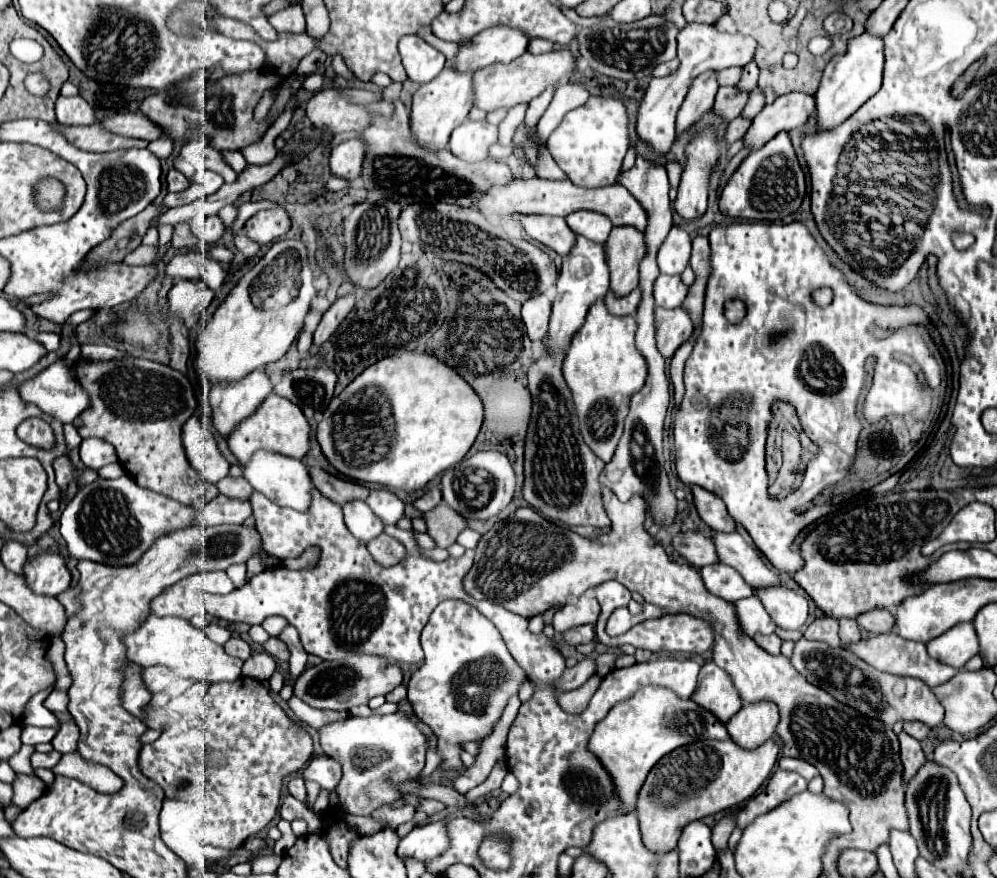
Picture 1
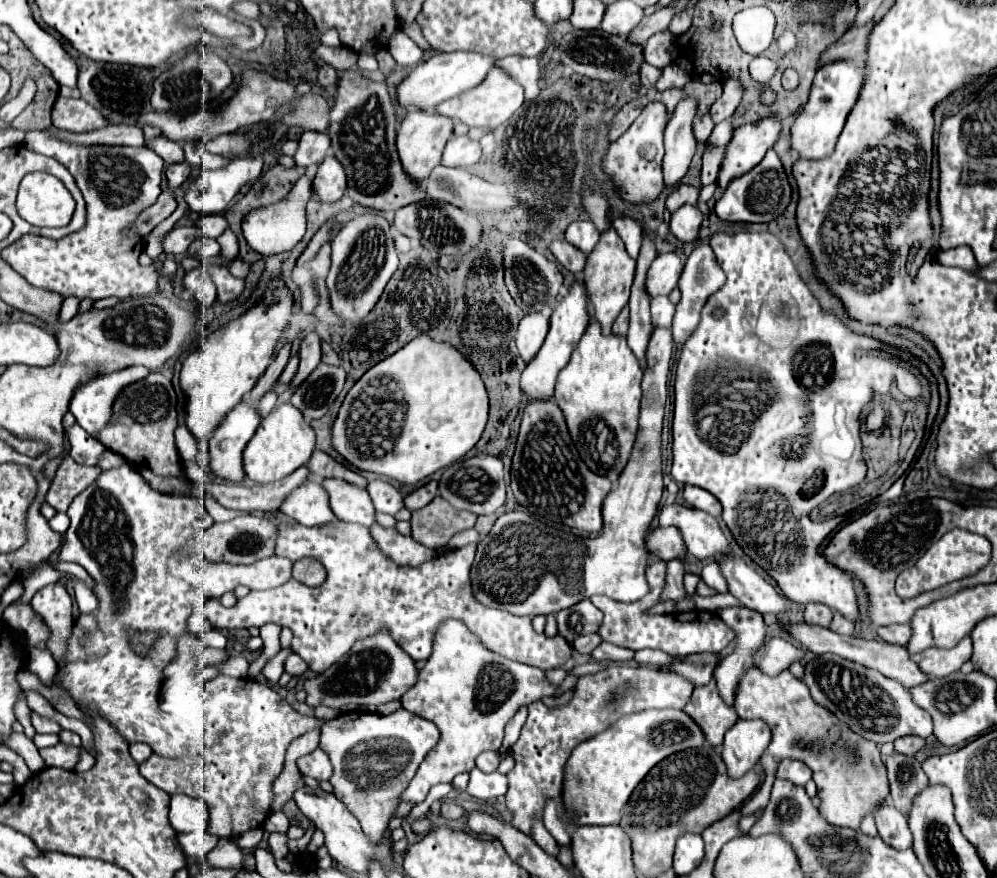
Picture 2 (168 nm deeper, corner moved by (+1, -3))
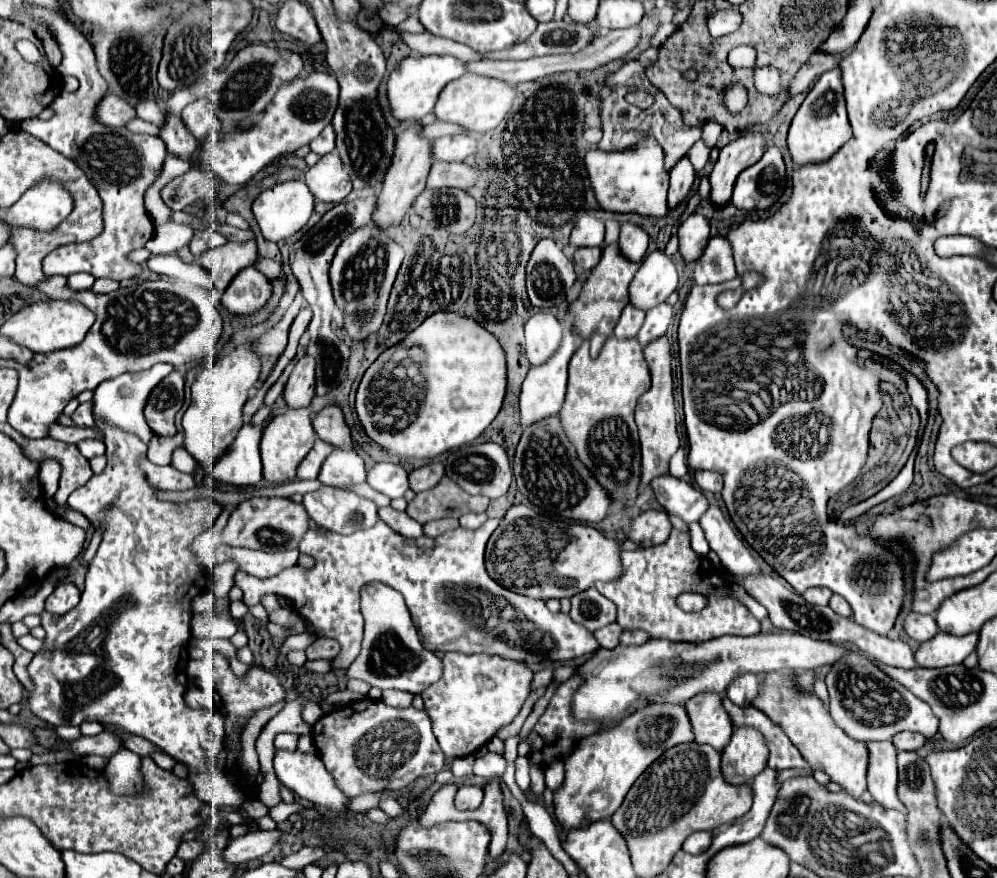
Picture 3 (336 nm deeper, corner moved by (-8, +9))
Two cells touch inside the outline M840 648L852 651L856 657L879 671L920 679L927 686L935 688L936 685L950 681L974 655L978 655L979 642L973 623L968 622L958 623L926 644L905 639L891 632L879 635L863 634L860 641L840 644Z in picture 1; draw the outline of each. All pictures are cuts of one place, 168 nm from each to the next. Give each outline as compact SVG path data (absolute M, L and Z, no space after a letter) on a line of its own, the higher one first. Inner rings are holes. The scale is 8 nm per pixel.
M972 622L958 623L939 637L925 644L927 655L960 670L974 655L979 653L977 632Z
M895 632L879 635L863 634L860 641L840 644L840 648L852 651L856 657L859 657L859 659L862 659L862 661L865 661L879 671L920 679L931 688L935 688L936 685L945 684L945 681L950 681L951 677L958 672L958 669L949 665L943 665L943 663L939 663L939 661L929 657L925 644L905 639L895 634Z

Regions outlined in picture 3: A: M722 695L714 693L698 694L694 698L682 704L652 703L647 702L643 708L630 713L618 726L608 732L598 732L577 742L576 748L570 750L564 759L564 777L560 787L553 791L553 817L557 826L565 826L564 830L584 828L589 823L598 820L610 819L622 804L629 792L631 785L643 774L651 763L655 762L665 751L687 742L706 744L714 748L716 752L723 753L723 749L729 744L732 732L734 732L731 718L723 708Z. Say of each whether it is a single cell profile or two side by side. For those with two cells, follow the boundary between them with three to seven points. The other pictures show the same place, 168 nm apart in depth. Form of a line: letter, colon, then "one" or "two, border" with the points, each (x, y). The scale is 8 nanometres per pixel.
A: two, border (684, 705), (683, 707), (690, 722), (694, 740)

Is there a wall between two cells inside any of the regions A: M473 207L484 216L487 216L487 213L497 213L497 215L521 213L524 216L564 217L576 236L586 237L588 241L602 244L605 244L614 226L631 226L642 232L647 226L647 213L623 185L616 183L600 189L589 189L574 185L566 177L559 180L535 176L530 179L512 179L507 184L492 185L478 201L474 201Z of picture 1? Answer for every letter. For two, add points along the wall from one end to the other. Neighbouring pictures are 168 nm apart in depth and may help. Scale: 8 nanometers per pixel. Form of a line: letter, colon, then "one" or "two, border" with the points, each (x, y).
A: two, border (564, 217), (570, 212), (586, 209), (601, 212), (609, 219), (613, 226)

